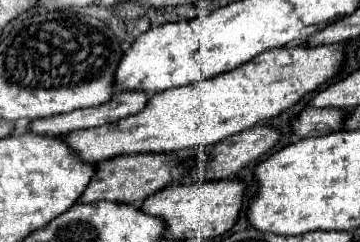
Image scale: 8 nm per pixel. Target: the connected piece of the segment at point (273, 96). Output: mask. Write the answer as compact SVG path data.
M288 45L270 49L270 53L262 53L262 57L254 57L254 61L248 61L230 73L222 73L222 77L162 91L150 97L146 107L136 115L102 127L72 131L60 139L80 161L92 165L118 155L174 153L190 147L210 147L292 107L306 93L312 93L324 81L334 77L342 63L344 45Z

